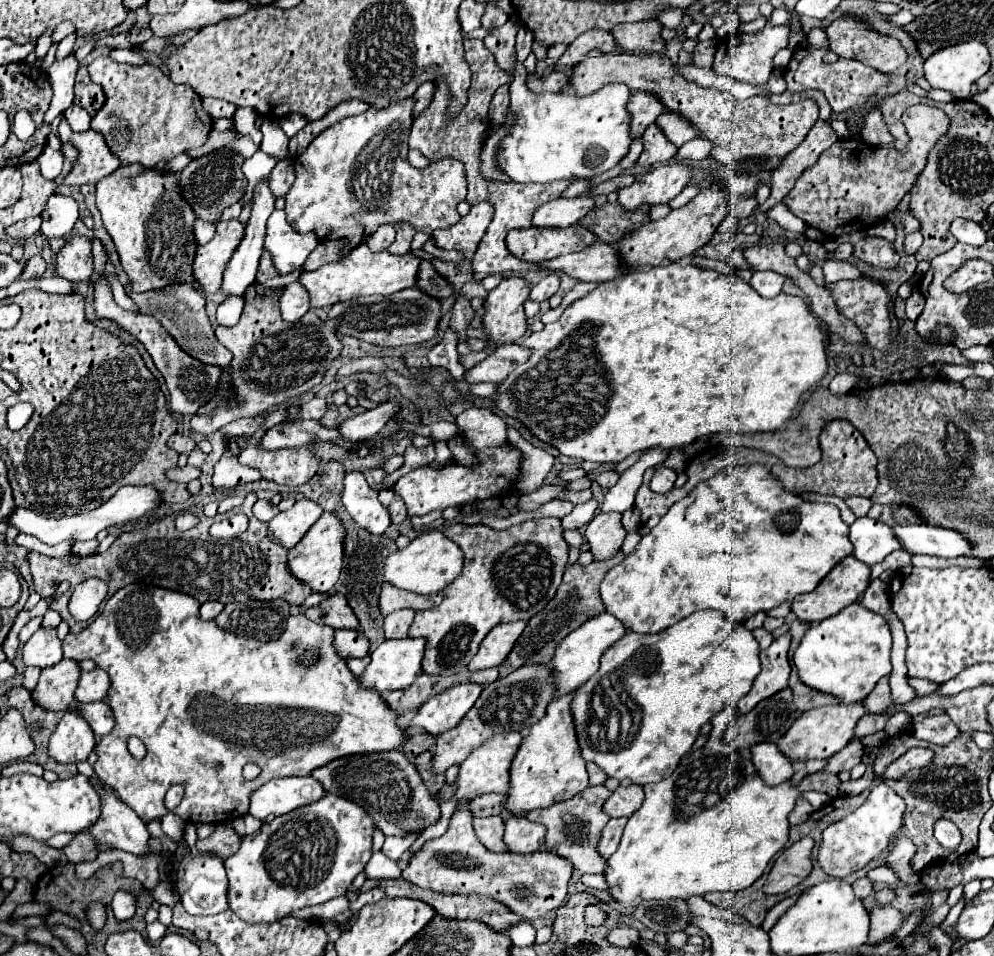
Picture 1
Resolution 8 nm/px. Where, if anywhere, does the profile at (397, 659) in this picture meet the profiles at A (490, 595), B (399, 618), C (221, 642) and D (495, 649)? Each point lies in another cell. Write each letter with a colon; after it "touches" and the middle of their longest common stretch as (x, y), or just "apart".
A: touches (423, 650)
B: touches (396, 638)
C: touches (367, 688)
D: apart

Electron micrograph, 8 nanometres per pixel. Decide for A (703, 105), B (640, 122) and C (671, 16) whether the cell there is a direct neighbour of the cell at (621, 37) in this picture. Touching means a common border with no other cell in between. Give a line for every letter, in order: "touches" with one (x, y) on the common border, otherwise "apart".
A: touches (638, 53)
B: apart
C: touches (658, 22)

